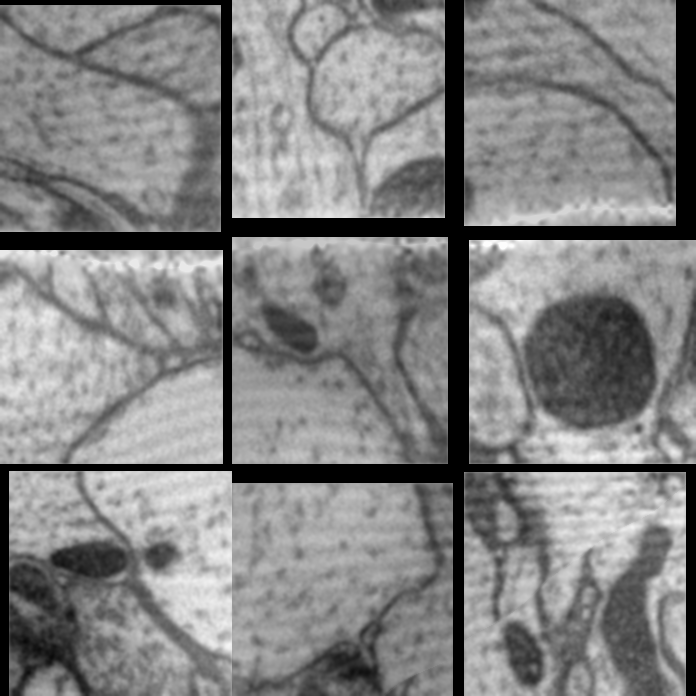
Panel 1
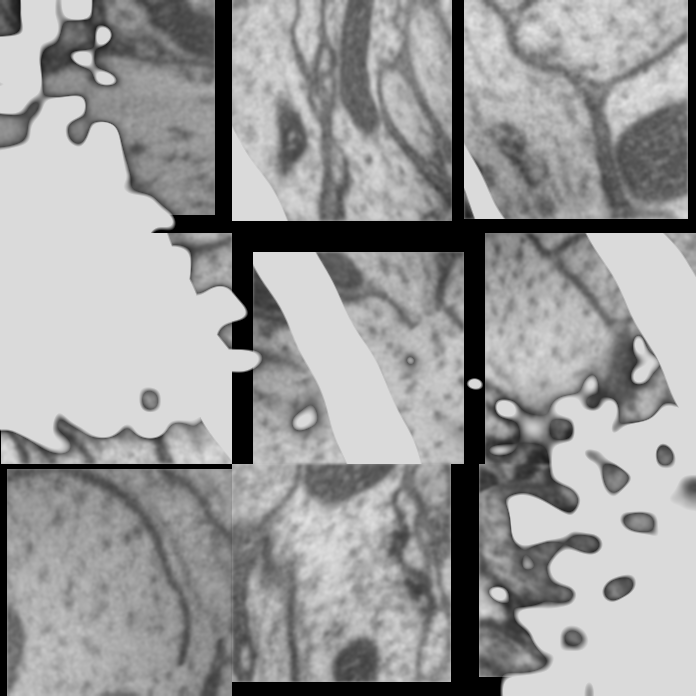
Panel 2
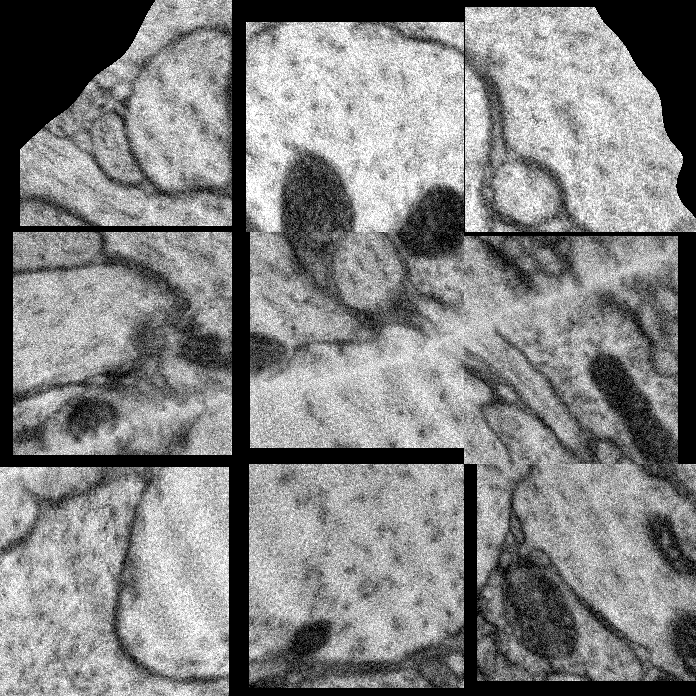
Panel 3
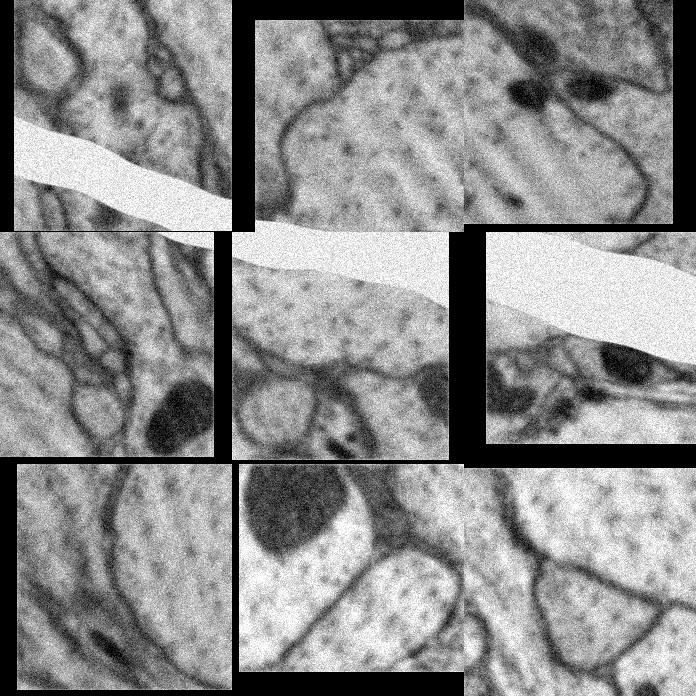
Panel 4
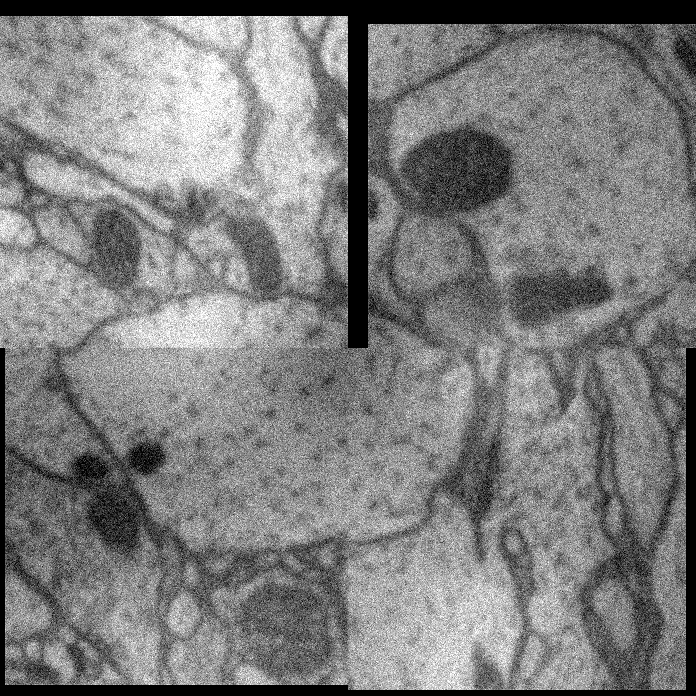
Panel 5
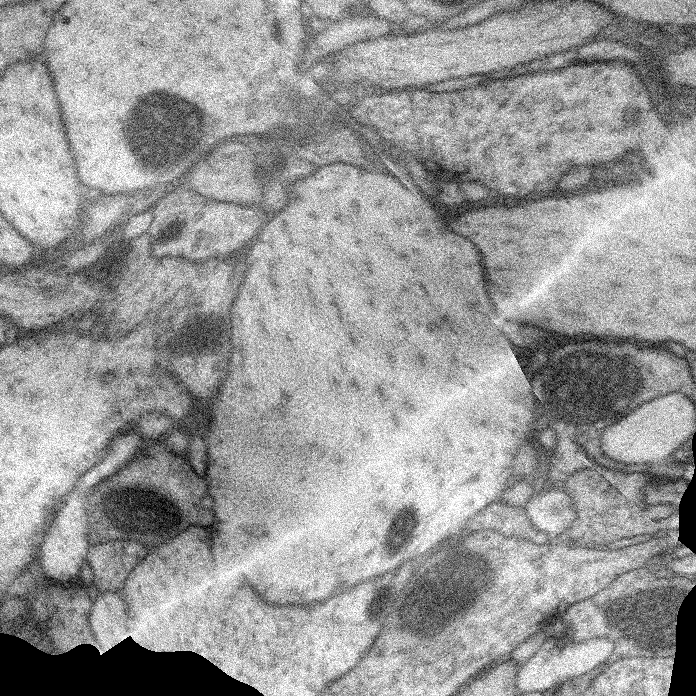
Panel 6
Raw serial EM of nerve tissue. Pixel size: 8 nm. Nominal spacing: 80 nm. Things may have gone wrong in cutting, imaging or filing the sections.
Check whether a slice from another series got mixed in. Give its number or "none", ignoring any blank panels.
none

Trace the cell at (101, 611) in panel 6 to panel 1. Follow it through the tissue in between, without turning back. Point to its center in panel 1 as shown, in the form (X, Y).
(75, 290)

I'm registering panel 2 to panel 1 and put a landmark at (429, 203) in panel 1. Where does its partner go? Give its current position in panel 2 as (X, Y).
(671, 154)

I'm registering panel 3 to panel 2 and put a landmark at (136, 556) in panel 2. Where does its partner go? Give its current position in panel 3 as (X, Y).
(368, 46)

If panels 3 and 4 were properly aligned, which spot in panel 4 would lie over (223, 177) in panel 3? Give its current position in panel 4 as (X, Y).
(397, 549)

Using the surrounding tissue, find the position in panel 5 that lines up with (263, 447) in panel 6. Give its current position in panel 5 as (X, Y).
(213, 334)

